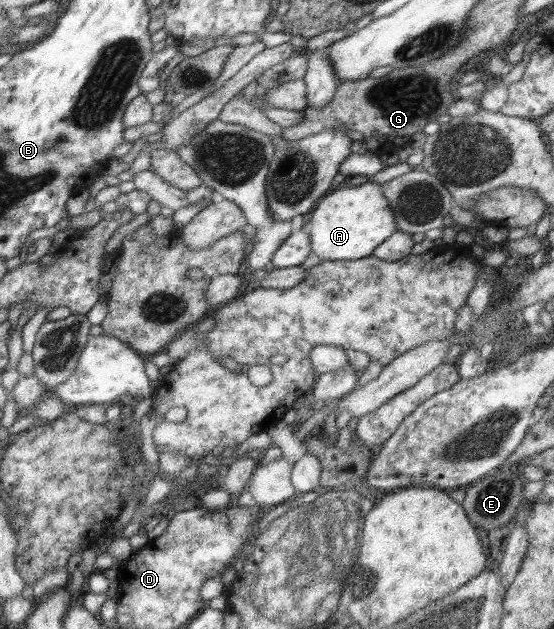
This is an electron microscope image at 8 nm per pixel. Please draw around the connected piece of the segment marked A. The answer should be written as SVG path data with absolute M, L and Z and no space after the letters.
M366 181L350 187L340 185L320 197L303 230L290 233L278 245L270 257L271 268L298 267L311 251L322 261L364 258L372 255L374 248L396 230L394 214L380 190L380 184Z

